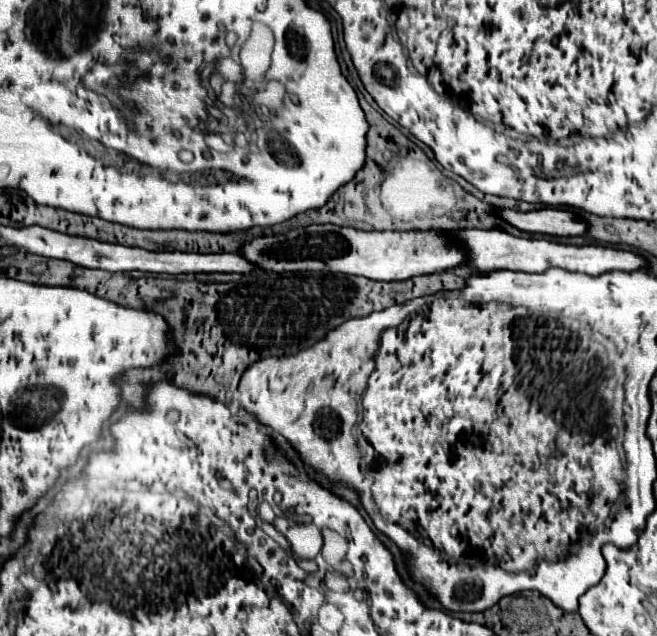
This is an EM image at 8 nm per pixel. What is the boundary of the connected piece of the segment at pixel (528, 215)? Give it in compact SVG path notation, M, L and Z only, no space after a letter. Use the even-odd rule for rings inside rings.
M497 208L495 214L503 218L507 224L515 226L521 232L531 234L549 234L549 236L579 236L585 234L587 224L573 212L555 210L555 208L541 208L533 212L519 212L519 210L505 210Z

